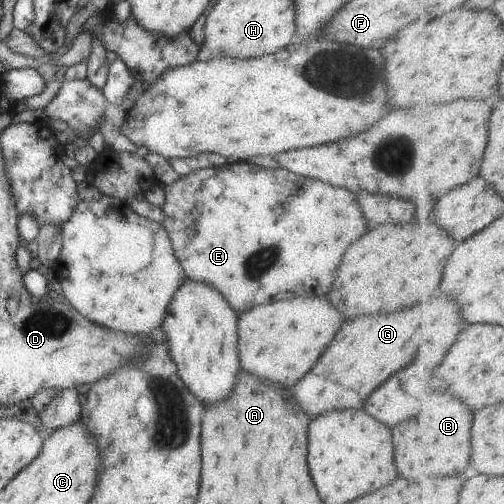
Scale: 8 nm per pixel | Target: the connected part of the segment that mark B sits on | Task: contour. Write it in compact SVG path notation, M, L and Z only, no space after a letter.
M431 394L429 414L427 406L421 406L421 414L415 414L407 422L393 426L393 460L399 476L407 480L435 478L435 476L453 476L461 474L471 462L471 426L473 412L471 408L453 398L453 394Z

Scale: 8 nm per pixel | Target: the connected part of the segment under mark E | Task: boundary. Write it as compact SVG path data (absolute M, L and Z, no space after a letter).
M233 162L223 164L223 166L213 166L201 170L193 170L171 182L169 186L163 186L165 200L161 204L160 210L163 212L163 222L161 226L167 232L171 249L173 250L176 260L179 262L184 276L187 280L201 282L205 286L211 286L217 290L223 300L233 312L246 312L255 306L276 302L279 300L290 300L293 298L309 298L313 296L326 296L329 286L335 277L336 265L339 263L341 254L353 243L367 232L366 221L364 220L359 206L357 206L356 194L351 194L345 188L329 186L317 180L288 172L280 167L271 169L263 168L249 162Z

